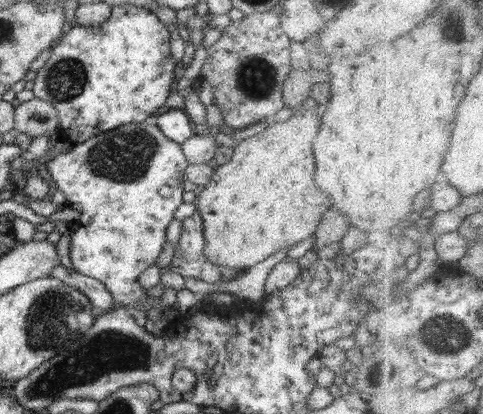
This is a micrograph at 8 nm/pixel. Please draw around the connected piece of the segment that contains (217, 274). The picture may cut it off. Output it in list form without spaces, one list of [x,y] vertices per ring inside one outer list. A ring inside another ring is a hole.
[[[196,211],[182,223],[183,229],[175,247],[175,254],[170,262],[170,270],[182,275],[184,279],[202,279],[208,283],[220,283],[236,278],[242,270],[216,265],[204,256],[206,245],[203,233],[203,220]]]

